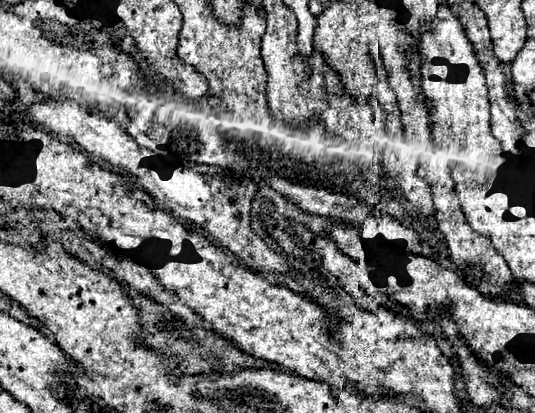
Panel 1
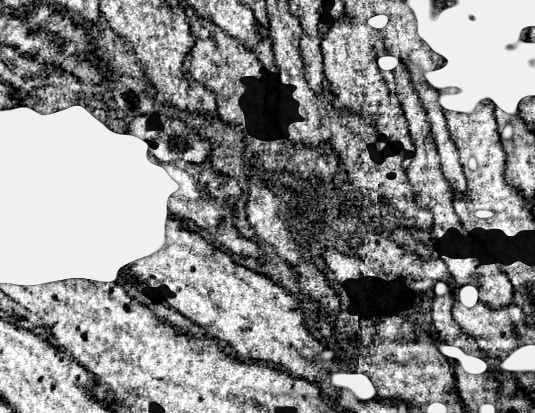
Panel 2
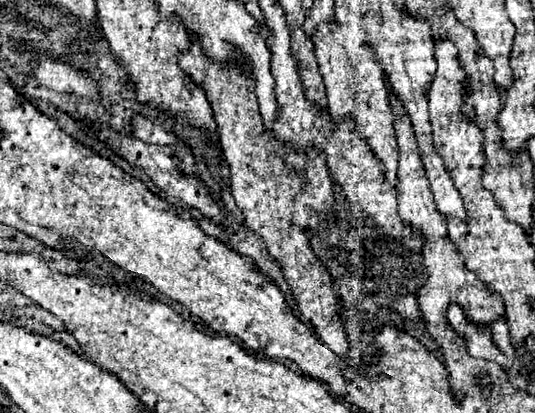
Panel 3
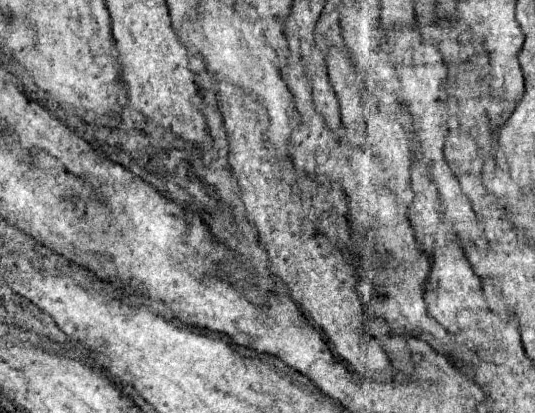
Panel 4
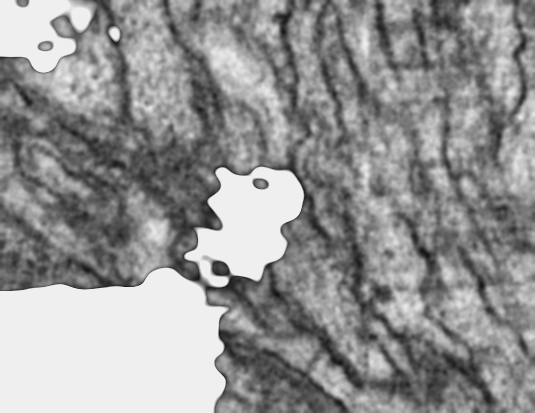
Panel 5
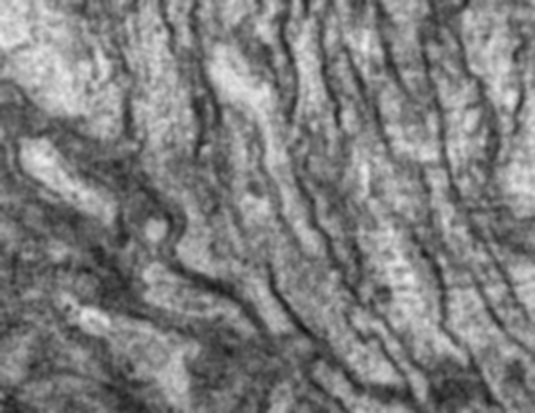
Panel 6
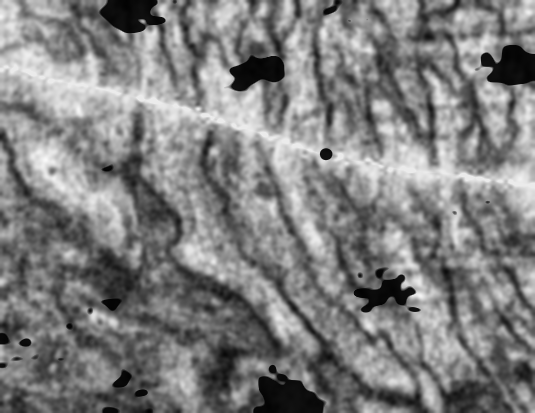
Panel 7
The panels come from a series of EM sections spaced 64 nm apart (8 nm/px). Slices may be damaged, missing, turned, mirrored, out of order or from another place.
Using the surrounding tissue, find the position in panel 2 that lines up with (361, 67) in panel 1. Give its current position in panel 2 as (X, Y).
(368, 70)

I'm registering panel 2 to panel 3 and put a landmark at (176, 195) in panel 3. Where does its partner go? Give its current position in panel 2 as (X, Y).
(185, 209)

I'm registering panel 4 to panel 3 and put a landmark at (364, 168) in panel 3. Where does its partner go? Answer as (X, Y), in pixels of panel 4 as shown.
(374, 172)

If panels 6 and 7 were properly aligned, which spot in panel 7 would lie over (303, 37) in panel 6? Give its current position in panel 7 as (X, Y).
(295, 35)

